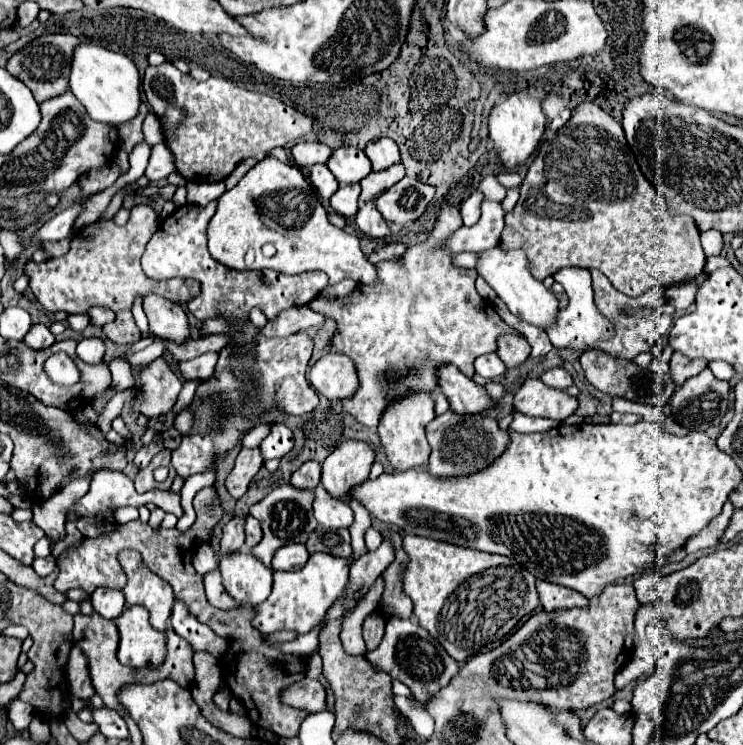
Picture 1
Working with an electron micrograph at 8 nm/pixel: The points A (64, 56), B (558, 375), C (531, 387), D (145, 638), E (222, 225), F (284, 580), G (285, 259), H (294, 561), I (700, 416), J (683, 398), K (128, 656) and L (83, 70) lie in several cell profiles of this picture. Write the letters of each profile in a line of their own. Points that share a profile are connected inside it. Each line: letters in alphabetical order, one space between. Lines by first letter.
A
B
C
D K
E G
F
H
I J
L

